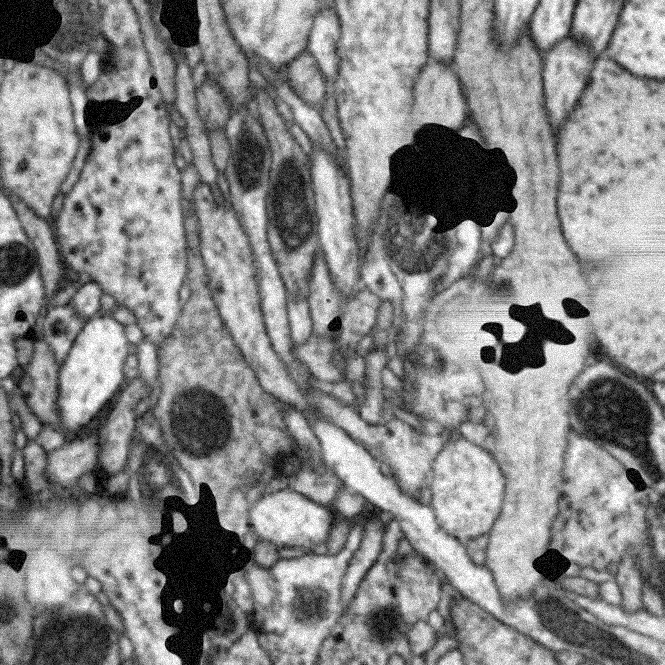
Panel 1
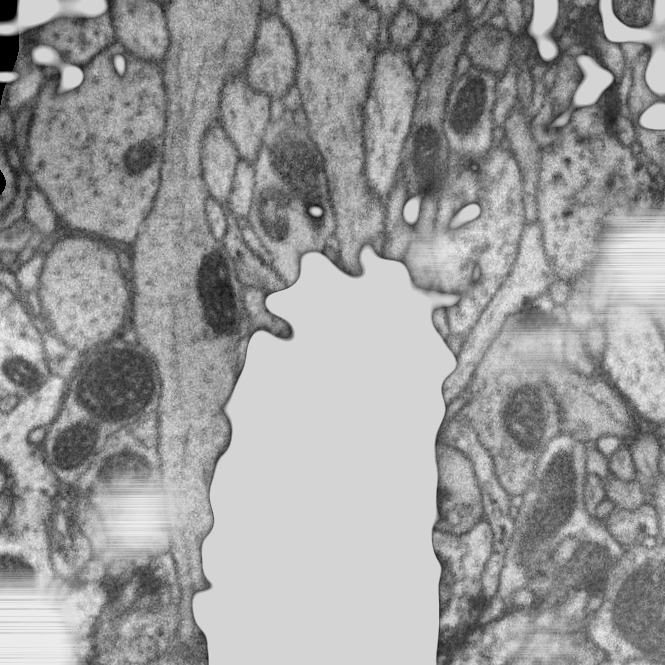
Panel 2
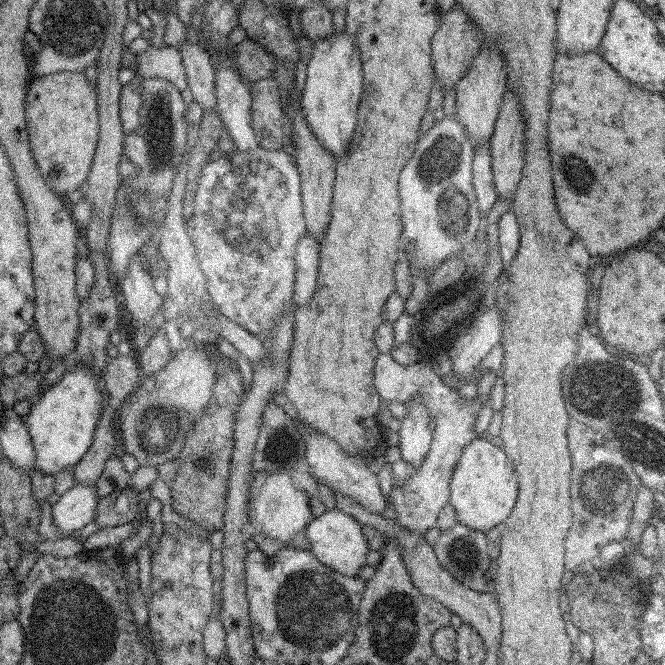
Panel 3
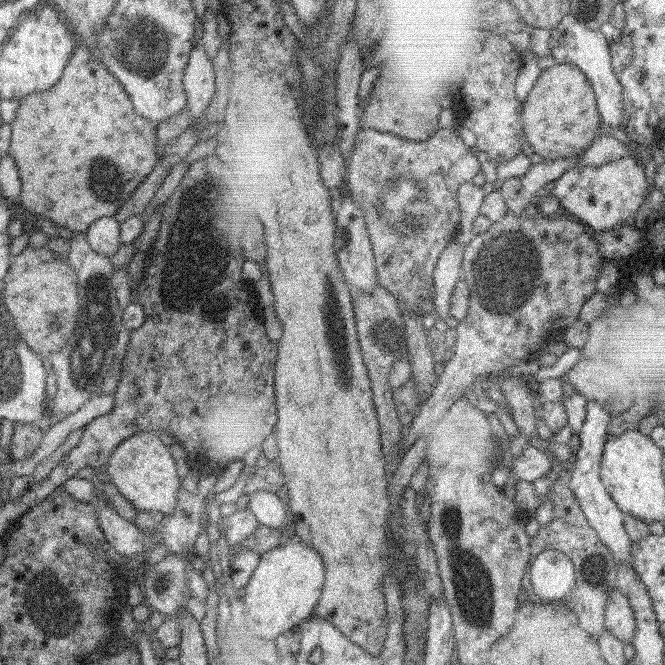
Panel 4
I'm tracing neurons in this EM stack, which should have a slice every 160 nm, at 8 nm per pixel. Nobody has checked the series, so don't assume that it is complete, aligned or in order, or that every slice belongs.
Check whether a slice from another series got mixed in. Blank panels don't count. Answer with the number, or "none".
none

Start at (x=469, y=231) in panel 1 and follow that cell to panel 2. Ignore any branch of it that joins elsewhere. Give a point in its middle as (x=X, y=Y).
(x=242, y=194)

